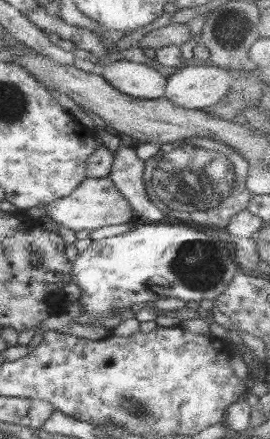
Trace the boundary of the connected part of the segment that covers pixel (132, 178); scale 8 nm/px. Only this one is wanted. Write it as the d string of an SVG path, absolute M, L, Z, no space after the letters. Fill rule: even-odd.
M120 144L113 159L110 180L128 200L137 217L151 223L160 223L162 211L154 206L146 194L144 171L145 162L138 158L137 151Z

